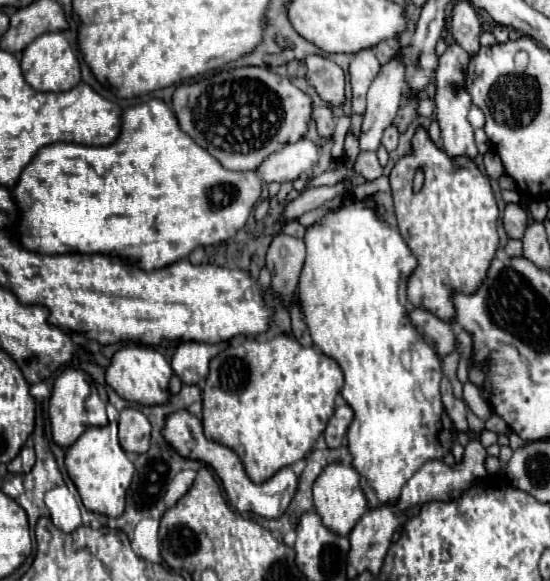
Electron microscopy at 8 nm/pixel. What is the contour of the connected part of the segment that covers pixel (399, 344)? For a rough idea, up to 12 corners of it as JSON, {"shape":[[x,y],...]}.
{"shape":[[365,200],[305,234],[299,302],[345,376],[367,508],[457,430],[401,306],[417,258]]}

